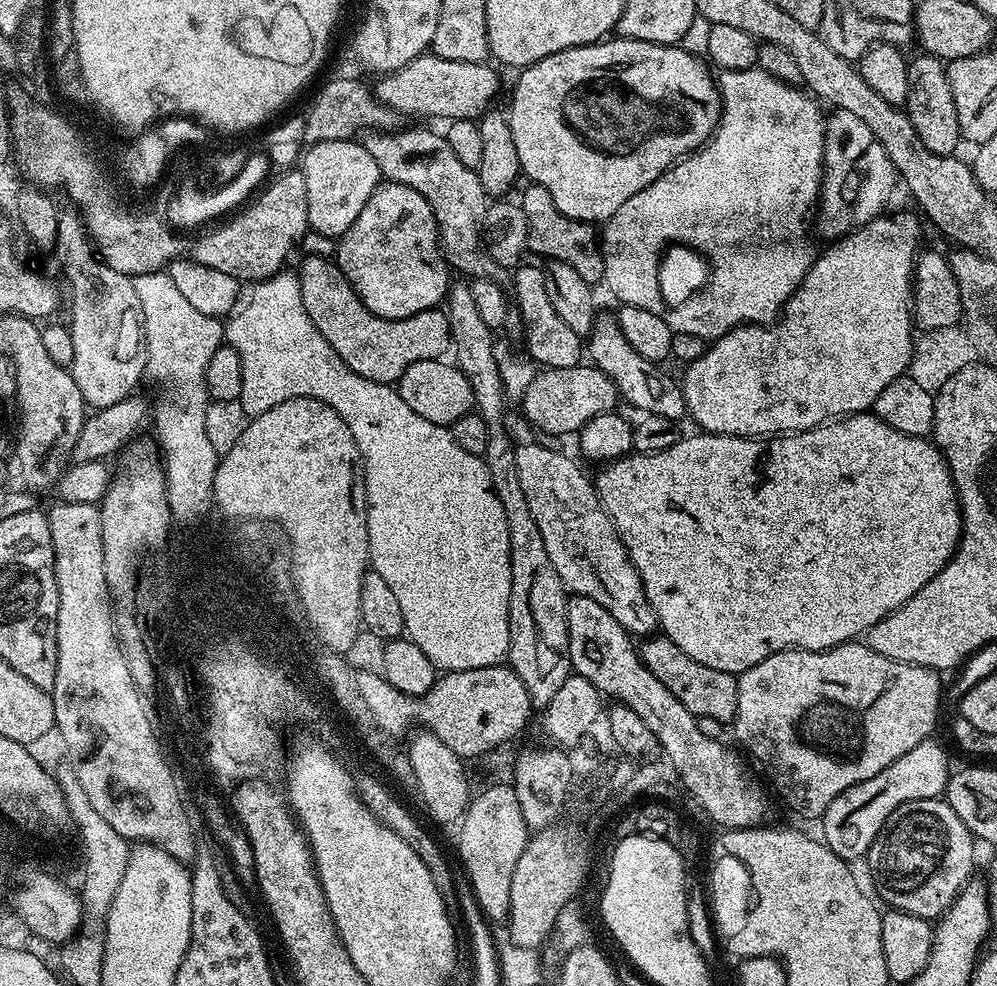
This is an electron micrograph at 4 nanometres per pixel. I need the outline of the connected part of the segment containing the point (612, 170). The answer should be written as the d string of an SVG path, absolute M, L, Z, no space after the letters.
M608 38L595 44L583 44L577 48L567 48L558 54L550 54L538 62L528 65L519 73L516 89L512 92L512 109L507 109L506 115L510 122L510 134L514 134L514 147L518 150L518 162L521 173L533 184L550 190L550 198L554 198L554 206L564 216L577 222L603 222L610 219L614 210L622 206L638 194L638 190L646 190L654 178L658 178L677 160L689 156L691 152L701 148L716 131L720 118L720 89L715 75L708 73L709 65L703 59L691 56L684 46L670 44L655 44L641 40L626 40L623 38Z

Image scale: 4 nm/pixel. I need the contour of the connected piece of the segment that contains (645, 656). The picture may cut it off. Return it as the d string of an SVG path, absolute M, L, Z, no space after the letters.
M663 634L649 635L638 649L641 662L679 702L682 702L683 706L686 706L686 709L690 710L690 714L725 722L731 722L736 717L738 686L737 677L733 673L714 670L710 666L694 662L694 658L686 654L686 650L682 650L669 636Z

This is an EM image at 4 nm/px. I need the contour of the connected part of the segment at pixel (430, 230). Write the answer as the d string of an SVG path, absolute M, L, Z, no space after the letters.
M381 183L364 206L362 212L354 218L350 230L339 237L334 257L342 274L354 286L358 298L374 314L387 320L404 320L410 314L437 307L447 297L450 287L450 269L440 251L440 242L436 230L436 219L422 194L410 190L405 184Z

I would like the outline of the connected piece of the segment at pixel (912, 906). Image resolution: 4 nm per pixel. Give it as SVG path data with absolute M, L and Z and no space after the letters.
M947 799L906 802L895 808L890 818L886 818L882 830L872 844L872 849L868 851L866 863L872 871L872 880L876 883L875 895L881 901L884 899L889 909L897 908L923 920L935 921L952 905L954 898L963 890L965 884L973 879L972 863L976 860L975 846L977 847L972 833L964 825L962 818L954 814Z

